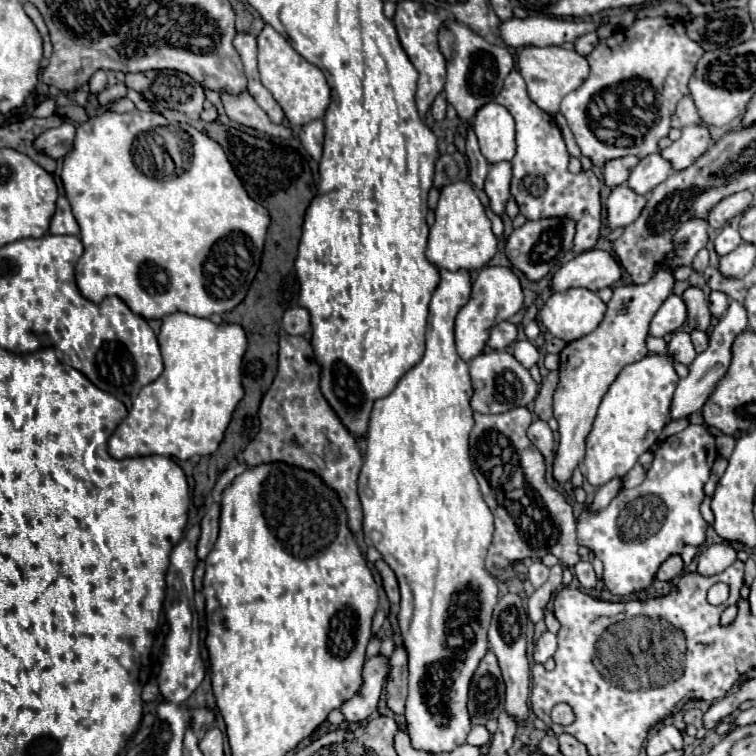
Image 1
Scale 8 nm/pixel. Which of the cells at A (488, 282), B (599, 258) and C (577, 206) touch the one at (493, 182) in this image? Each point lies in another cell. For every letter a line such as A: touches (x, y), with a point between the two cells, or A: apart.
A: apart
B: apart
C: touches (511, 179)

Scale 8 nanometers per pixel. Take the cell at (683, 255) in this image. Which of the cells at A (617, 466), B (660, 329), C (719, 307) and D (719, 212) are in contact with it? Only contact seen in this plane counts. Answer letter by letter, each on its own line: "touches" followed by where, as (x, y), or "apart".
A: touches (601, 401)
B: touches (655, 313)
C: apart
D: touches (708, 224)

